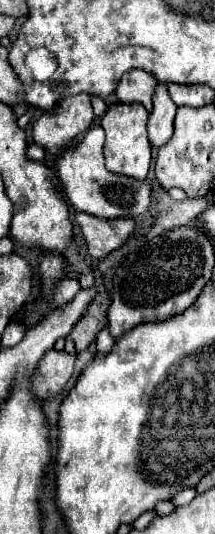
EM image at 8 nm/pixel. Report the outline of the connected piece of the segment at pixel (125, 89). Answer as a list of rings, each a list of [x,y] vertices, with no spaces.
[[[130,70],[128,74],[124,74],[120,78],[114,94],[116,94],[118,102],[124,102],[124,104],[140,102],[150,112],[152,110],[152,94],[154,94],[156,84],[158,82],[156,82],[156,78],[152,78],[152,74],[148,74],[144,70]]]

